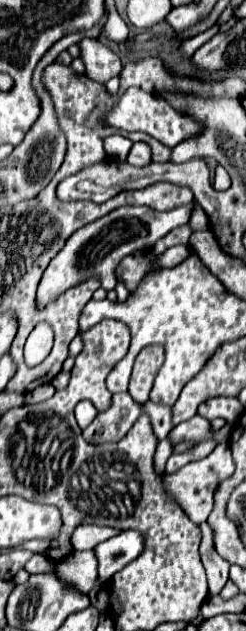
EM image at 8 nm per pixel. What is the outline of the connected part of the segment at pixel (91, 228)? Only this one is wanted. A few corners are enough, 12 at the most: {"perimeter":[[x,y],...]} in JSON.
{"perimeter":[[195,201],[173,211],[121,207],[81,227],[49,263],[37,303],[101,277],[171,229]]}

